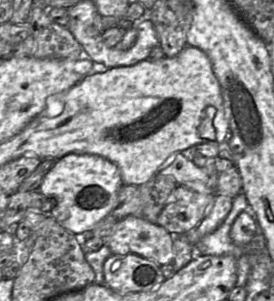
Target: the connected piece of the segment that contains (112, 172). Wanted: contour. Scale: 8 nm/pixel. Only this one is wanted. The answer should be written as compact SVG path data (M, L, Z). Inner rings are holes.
M69 153L54 161L38 190L52 202L49 215L67 231L77 235L90 232L96 223L110 214L122 185L120 170L115 163L98 155Z

